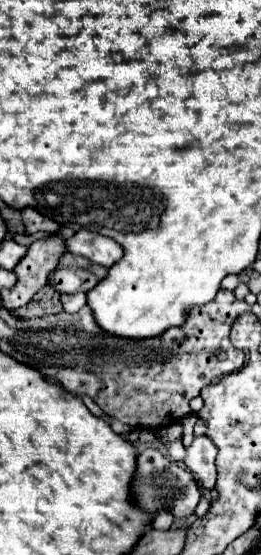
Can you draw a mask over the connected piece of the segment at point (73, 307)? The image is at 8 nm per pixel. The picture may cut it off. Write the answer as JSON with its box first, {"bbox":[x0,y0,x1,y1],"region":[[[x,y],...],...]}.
{"bbox":[60,292,86,314],"region":[[[78,292],[78,294],[64,294],[64,296],[60,296],[60,300],[62,300],[62,306],[64,306],[66,312],[76,314],[86,304],[86,294],[82,294],[82,292]]]}

